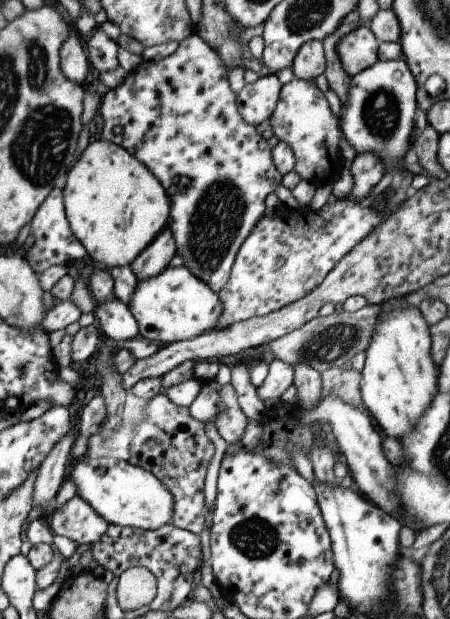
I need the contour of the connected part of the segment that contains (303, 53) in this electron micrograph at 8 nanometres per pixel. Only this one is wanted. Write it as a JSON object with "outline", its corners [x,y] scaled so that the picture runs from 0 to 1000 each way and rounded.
{"outline":[[[689,65],[667,74],[649,100],[653,124],[669,129],[700,129],[722,116],[724,97],[718,68]]]}

